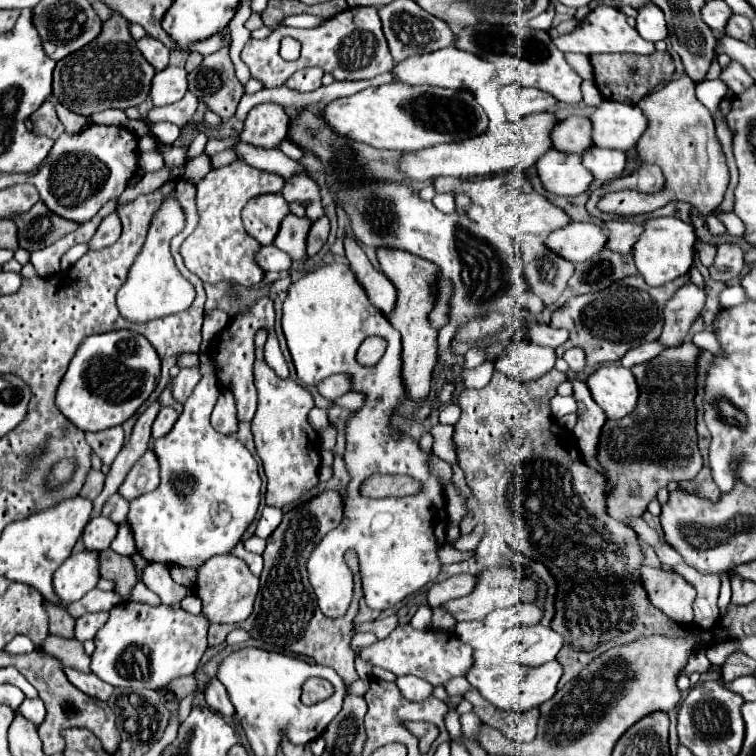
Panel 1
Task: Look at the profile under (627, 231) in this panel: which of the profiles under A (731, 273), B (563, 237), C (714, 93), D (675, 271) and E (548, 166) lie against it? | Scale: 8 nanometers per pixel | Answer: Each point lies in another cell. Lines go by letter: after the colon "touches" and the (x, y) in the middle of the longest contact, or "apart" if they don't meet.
A: apart
B: touches (606, 234)
C: apart
D: touches (638, 238)
E: apart

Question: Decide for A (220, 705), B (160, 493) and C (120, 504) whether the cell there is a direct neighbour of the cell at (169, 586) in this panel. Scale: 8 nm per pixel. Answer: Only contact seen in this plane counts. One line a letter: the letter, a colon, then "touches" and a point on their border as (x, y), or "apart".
A: apart
B: touches (160, 562)
C: apart

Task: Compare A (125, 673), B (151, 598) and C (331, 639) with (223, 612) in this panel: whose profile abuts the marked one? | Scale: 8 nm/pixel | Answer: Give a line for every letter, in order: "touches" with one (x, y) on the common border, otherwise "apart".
A: touches (206, 618)
B: apart
C: touches (254, 601)

